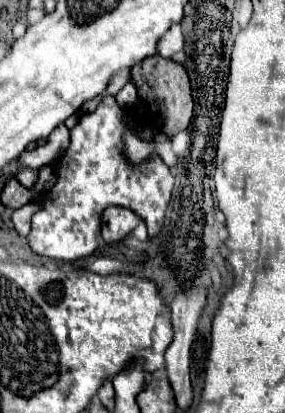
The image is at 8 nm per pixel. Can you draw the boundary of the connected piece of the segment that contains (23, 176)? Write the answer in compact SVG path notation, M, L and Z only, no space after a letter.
M22 169L16 173L16 179L26 187L26 189L34 189L36 181L38 181L38 171L36 169Z

